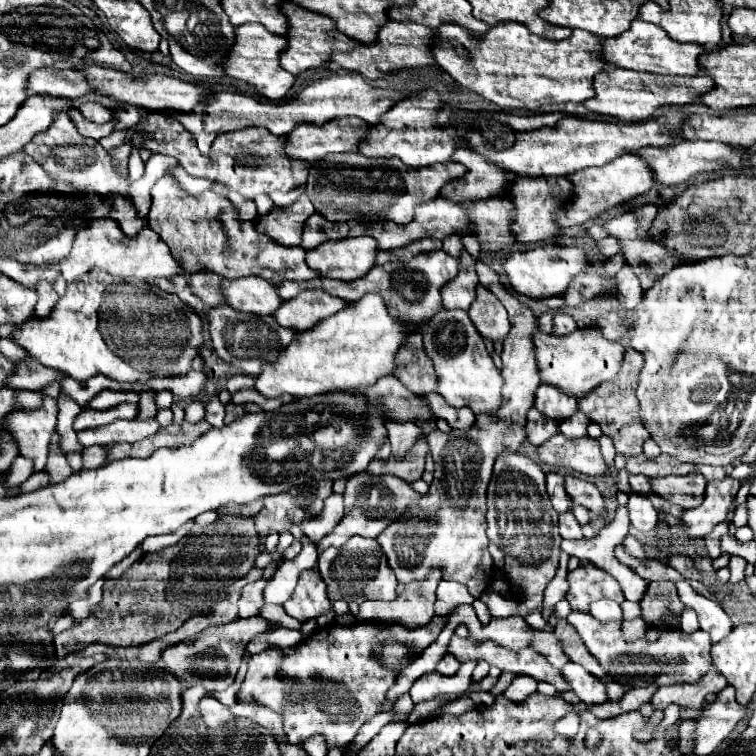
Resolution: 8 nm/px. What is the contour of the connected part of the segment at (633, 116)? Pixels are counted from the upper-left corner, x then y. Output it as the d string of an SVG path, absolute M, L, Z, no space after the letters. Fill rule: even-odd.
M609 68L609 80L601 80L597 84L597 96L587 100L585 106L593 112L599 112L605 118L617 118L625 122L647 120L655 116L655 110L661 106L681 106L693 104L703 92L709 92L715 82L701 74L701 76L653 76L647 72L635 72L625 68Z

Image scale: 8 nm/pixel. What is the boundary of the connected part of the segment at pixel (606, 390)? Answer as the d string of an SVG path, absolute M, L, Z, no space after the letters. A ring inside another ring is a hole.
M633 368L623 370L621 380L617 378L613 382L605 382L605 384L597 386L597 390L593 390L581 402L581 410L591 414L593 422L597 422L601 426L603 434L613 438L617 452L623 454L623 456L635 456L635 454L643 452L641 446L649 438L649 432L645 430L645 426L639 420L639 404L637 404L637 398L635 398L635 386L637 386L635 380L637 380L637 370L635 372L633 372ZM621 408L623 408L623 412L619 412Z

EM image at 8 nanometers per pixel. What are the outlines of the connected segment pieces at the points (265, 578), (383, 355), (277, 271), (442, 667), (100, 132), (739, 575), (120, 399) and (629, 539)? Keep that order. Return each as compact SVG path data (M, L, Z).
M271 562L267 568L273 568L273 572L265 572L259 580L255 582L249 582L245 588L243 588L243 594L239 598L239 612L243 618L251 618L251 616L257 616L263 608L263 590L267 586L267 582L273 578L275 570L277 570L277 564L279 562Z
M365 294L361 300L351 302L313 328L297 332L275 362L263 364L255 380L255 390L265 398L279 398L283 394L303 398L331 390L363 390L381 376L393 374L395 354L407 332L407 326L387 316L381 296Z
M175 166L169 174L175 176L179 184L171 176L163 176L157 182L157 186L153 188L149 228L153 228L167 242L173 256L181 262L187 274L205 270L229 280L243 276L261 276L277 286L283 280L303 282L319 278L319 272L307 266L305 250L301 246L281 246L267 234L257 232L251 222L241 224L225 185L193 177L182 166Z
M447 654L445 658L441 658L439 660L439 666L437 666L437 672L439 674L447 674L447 676L453 676L453 672L457 672L459 670L459 666L461 666L461 662L455 658L455 656L451 656L451 654Z
M71 108L69 118L73 120L73 124L77 126L77 130L79 130L83 136L89 136L89 138L95 138L95 140L99 140L99 138L103 138L103 136L109 136L109 134L113 132L113 124L115 124L115 120L111 120L111 122L107 122L107 124L101 124L101 126L95 124L95 122L89 122L89 120L83 118L83 114L81 114L77 108Z
M733 556L731 558L731 562L729 562L729 570L731 570L731 578L729 578L729 582L741 582L743 578L745 578L745 560L743 558L739 558L739 556Z
M105 390L101 394L97 394L89 406L95 408L95 410L107 410L107 408L113 408L113 406L119 406L119 404L125 404L125 402L139 402L139 394L137 392L111 392L111 390Z
M629 534L629 536L625 536L621 544L623 544L623 548L625 548L625 552L627 552L629 556L639 558L639 560L647 560L647 558L649 558L649 556L647 556L647 552L643 550L643 546L639 544L639 540L637 540L635 536L631 536L631 534Z

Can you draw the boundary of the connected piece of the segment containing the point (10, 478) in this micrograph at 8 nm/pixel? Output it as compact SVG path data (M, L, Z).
M17 456L15 462L11 464L11 470L5 478L5 484L7 486L21 486L29 476L33 474L33 462L29 458L23 458L23 456Z

